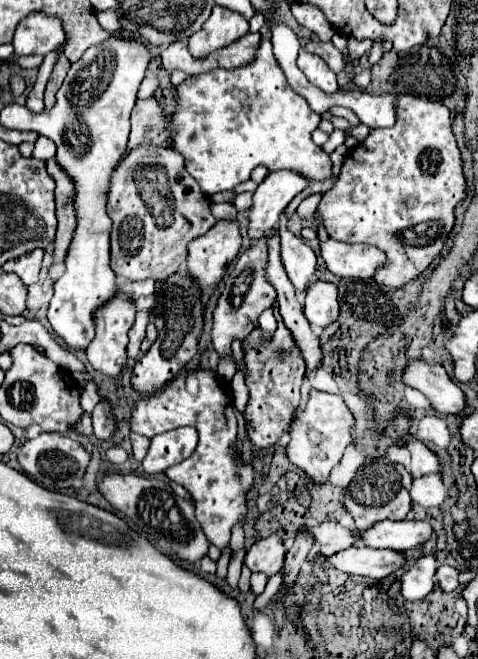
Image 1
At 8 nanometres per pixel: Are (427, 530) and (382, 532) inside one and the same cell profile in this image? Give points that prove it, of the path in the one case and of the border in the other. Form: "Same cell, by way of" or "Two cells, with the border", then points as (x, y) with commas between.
Same cell, by way of (404, 531)

